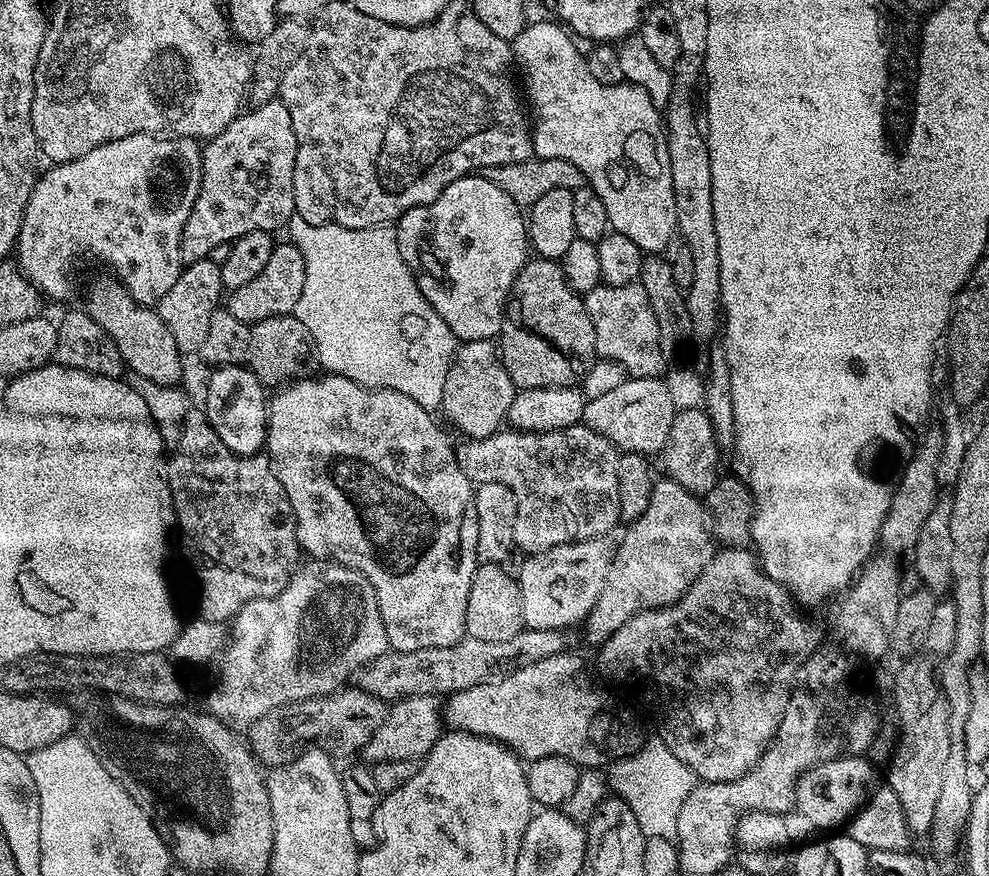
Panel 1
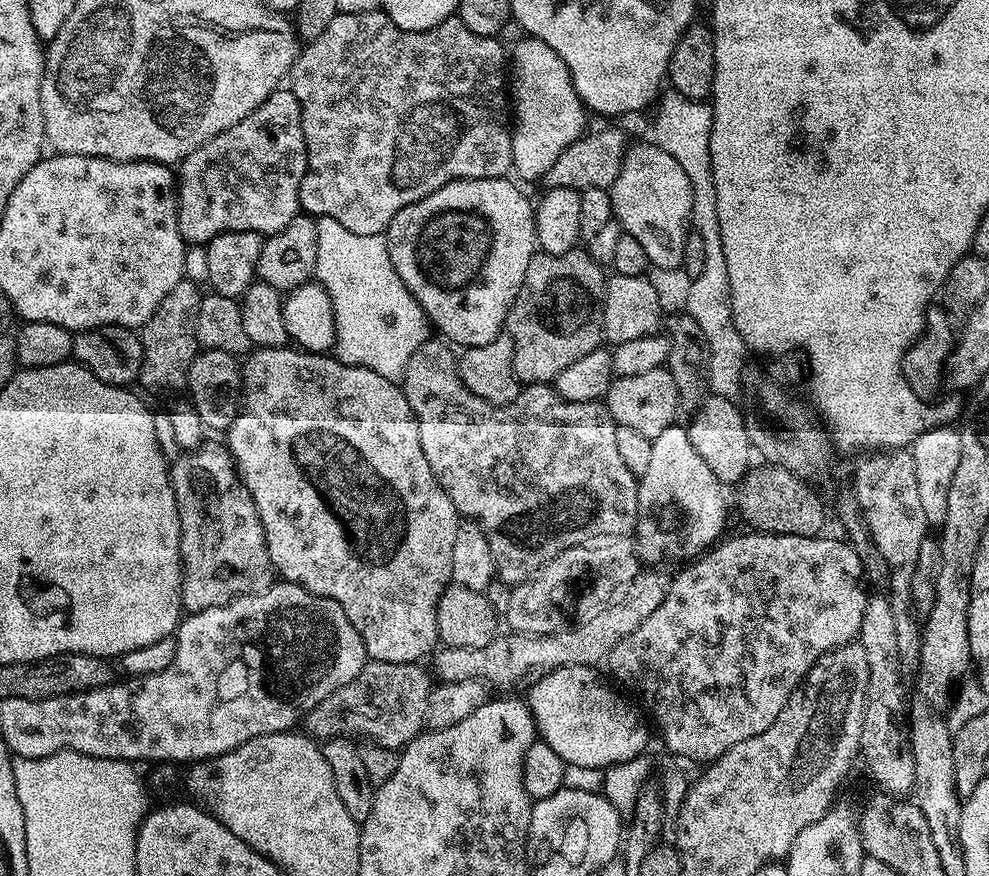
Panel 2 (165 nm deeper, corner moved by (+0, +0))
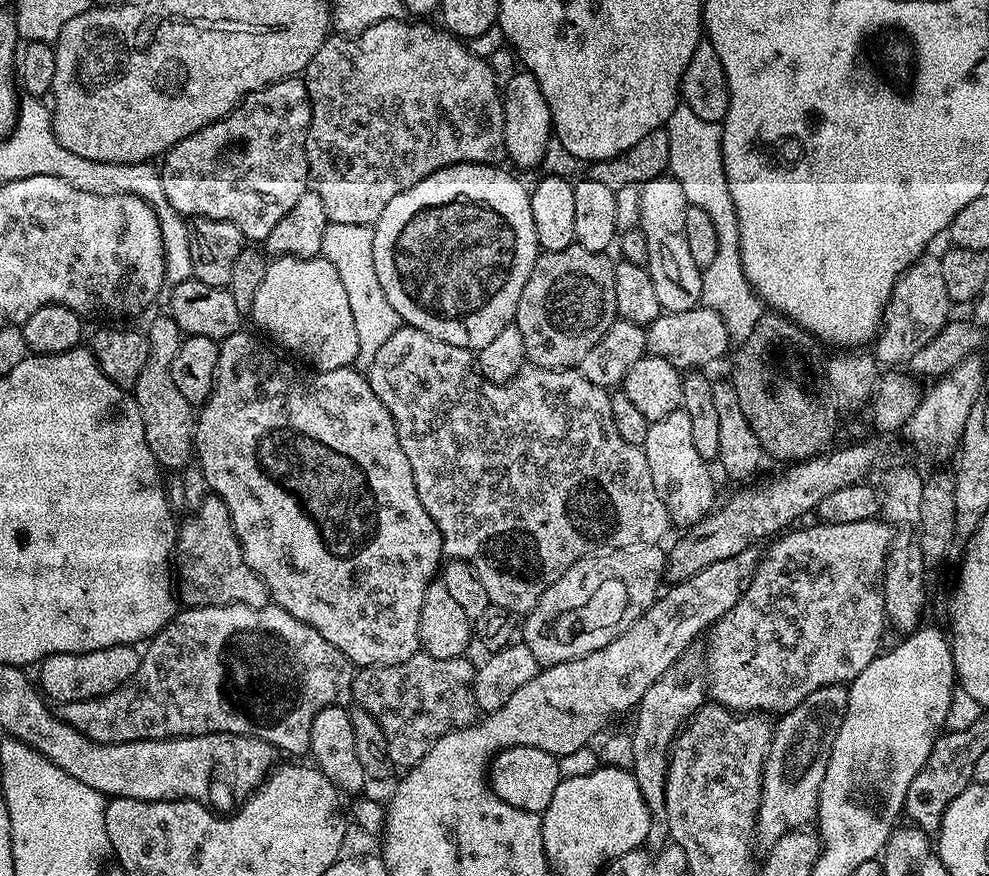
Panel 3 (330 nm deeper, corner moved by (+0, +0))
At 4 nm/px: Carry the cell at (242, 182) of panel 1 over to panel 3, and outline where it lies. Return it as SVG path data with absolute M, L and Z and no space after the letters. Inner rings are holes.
M303 79L279 80L268 88L251 92L221 120L182 138L164 153L158 171L170 206L185 218L205 216L234 222L234 226L242 230L245 241L264 241L270 230L274 230L274 226L278 226L282 217L293 208L294 202L309 191L306 134L311 117L312 107Z

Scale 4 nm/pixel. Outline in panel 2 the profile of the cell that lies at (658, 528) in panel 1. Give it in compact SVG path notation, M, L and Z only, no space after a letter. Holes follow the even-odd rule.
M673 426L662 430L652 439L650 446L650 466L638 478L638 506L640 513L634 529L636 554L648 566L664 566L667 560L688 562L708 551L721 539L724 519L730 512L730 504L724 501L725 485L706 462L698 455L698 450L690 443L687 427Z

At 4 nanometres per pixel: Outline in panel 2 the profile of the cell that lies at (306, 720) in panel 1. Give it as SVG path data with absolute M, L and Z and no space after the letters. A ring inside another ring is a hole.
M369 659L353 680L334 690L334 694L330 694L316 709L308 713L306 724L320 738L364 736L360 738L387 748L402 750L415 736L425 731L429 723L428 707L433 687L433 673L423 663Z

